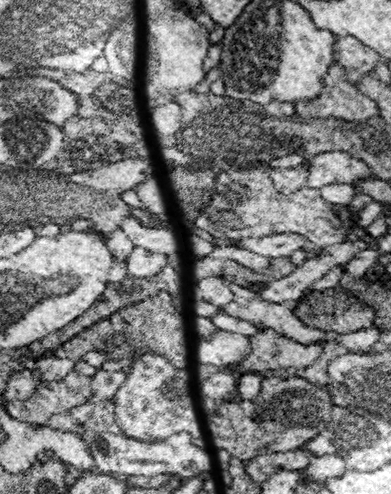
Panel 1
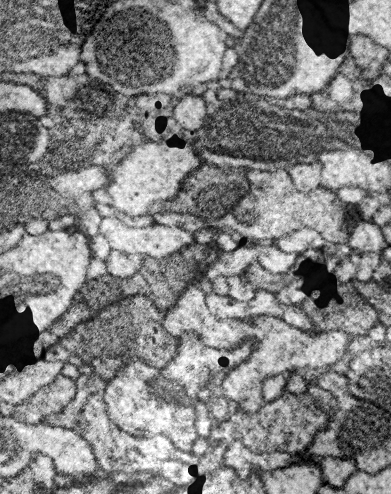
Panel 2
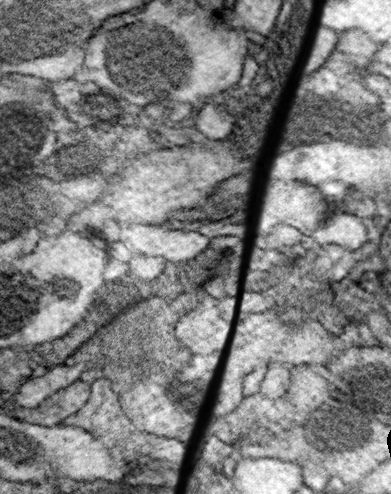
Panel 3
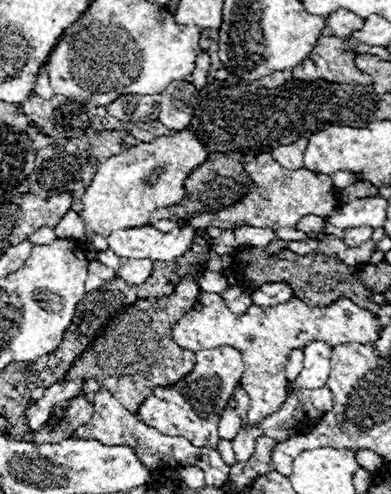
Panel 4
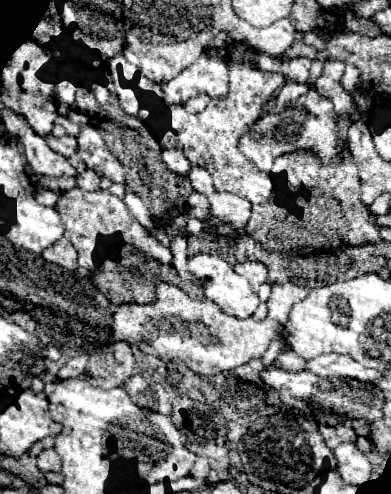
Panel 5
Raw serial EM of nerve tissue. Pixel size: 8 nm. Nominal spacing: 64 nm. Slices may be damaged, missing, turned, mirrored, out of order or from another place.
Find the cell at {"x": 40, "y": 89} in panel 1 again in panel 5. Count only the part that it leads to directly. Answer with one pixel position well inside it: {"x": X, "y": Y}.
{"x": 328, "y": 491}

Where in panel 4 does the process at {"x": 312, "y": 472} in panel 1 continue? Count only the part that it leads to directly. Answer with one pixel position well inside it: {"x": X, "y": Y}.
{"x": 368, "y": 460}

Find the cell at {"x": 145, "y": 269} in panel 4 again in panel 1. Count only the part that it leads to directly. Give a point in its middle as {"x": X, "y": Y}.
{"x": 142, "y": 265}

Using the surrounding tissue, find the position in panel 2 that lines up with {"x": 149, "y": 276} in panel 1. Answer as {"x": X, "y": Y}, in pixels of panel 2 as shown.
{"x": 124, "y": 278}

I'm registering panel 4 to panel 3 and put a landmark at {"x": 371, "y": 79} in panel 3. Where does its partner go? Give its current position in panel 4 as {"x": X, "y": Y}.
{"x": 359, "y": 60}

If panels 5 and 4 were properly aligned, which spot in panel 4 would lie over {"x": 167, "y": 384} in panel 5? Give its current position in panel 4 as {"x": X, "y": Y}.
{"x": 123, "y": 127}

